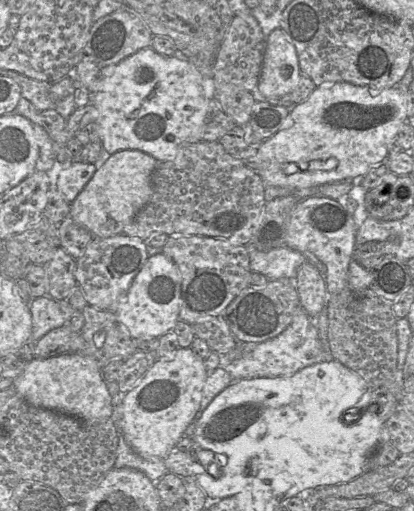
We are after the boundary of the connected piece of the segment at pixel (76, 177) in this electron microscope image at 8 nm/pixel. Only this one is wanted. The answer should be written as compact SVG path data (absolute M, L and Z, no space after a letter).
M72 162L61 170L57 190L65 201L72 203L96 172L92 163Z

